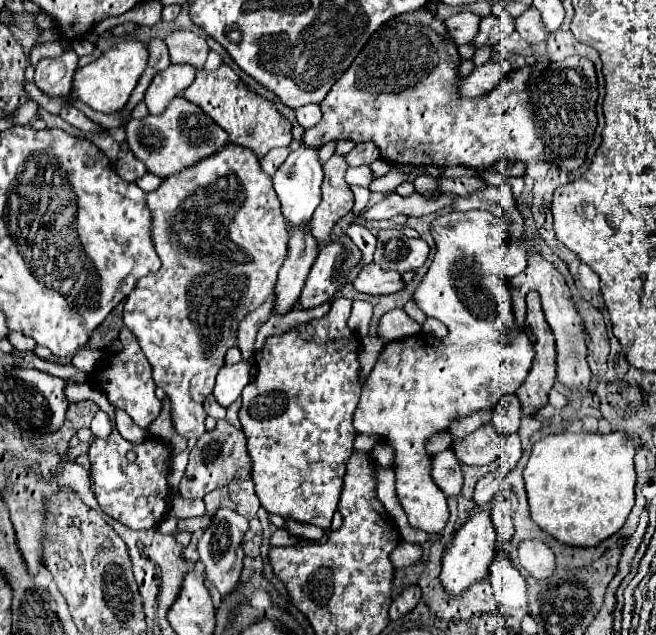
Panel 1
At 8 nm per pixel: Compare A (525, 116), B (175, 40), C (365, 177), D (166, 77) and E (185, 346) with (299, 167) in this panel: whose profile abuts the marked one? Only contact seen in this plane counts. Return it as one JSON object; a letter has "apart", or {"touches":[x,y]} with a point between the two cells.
{"A":{"touches":[310,145]},"B":"apart","C":"apart","D":"apart","E":{"touches":[280,204]}}

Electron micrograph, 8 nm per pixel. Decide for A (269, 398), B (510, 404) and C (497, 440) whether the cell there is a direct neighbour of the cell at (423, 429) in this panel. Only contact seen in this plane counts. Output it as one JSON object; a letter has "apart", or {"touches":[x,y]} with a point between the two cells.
{"A":{"touches":[355,409]},"B":{"touches":[497,403]},"C":{"touches":[472,432]}}

